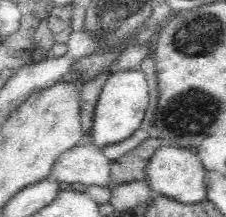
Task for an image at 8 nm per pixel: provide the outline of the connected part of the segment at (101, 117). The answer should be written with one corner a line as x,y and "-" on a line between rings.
141,69
109,74
94,107
88,142
102,150
104,146
119,143
130,137
142,125
147,105
148,84
146,84
146,75

